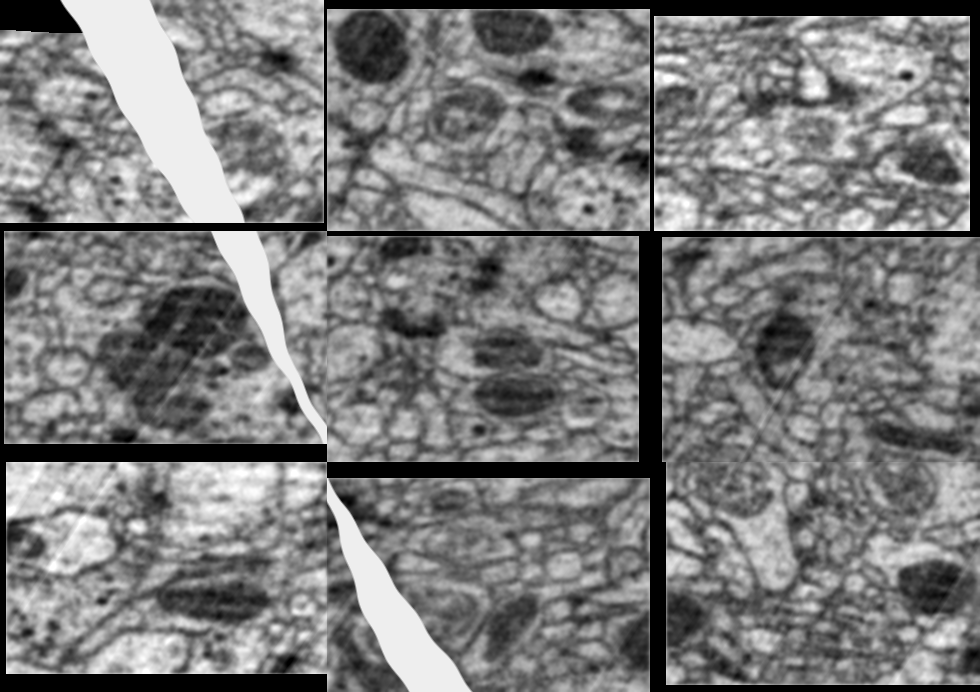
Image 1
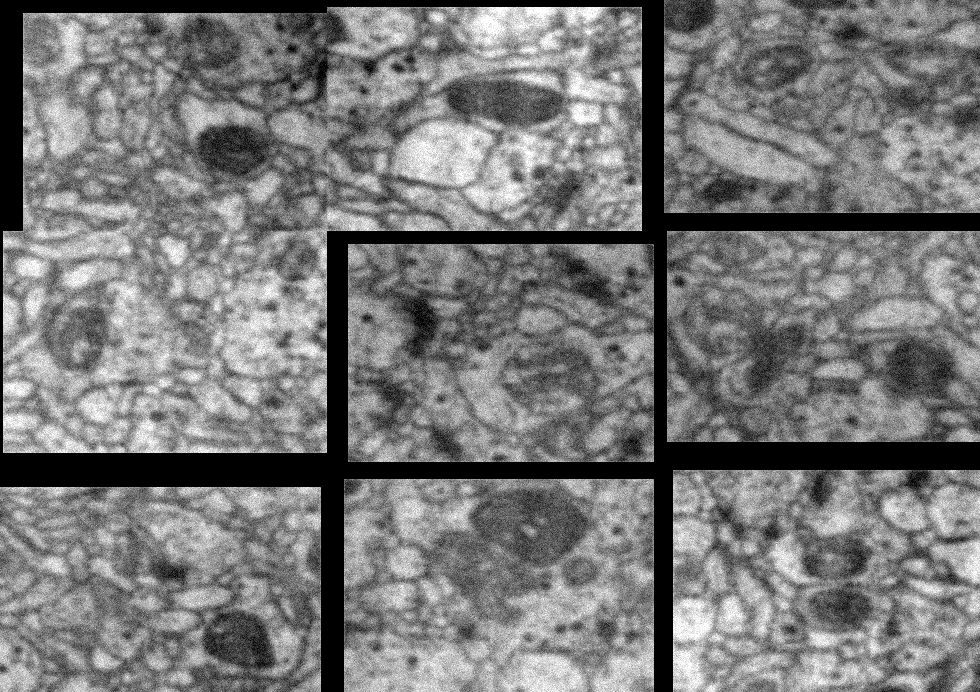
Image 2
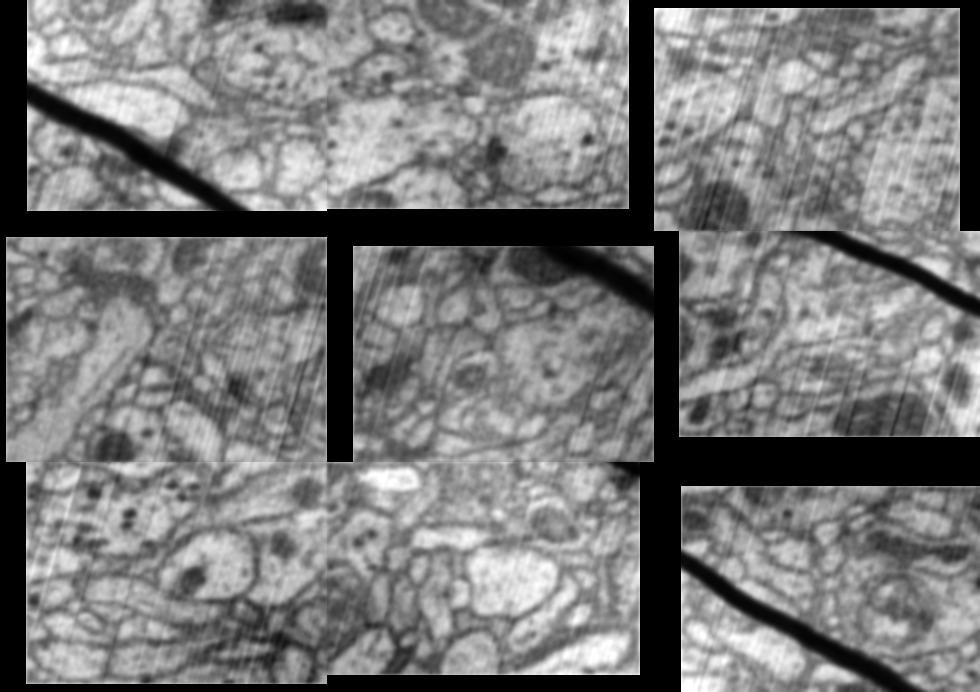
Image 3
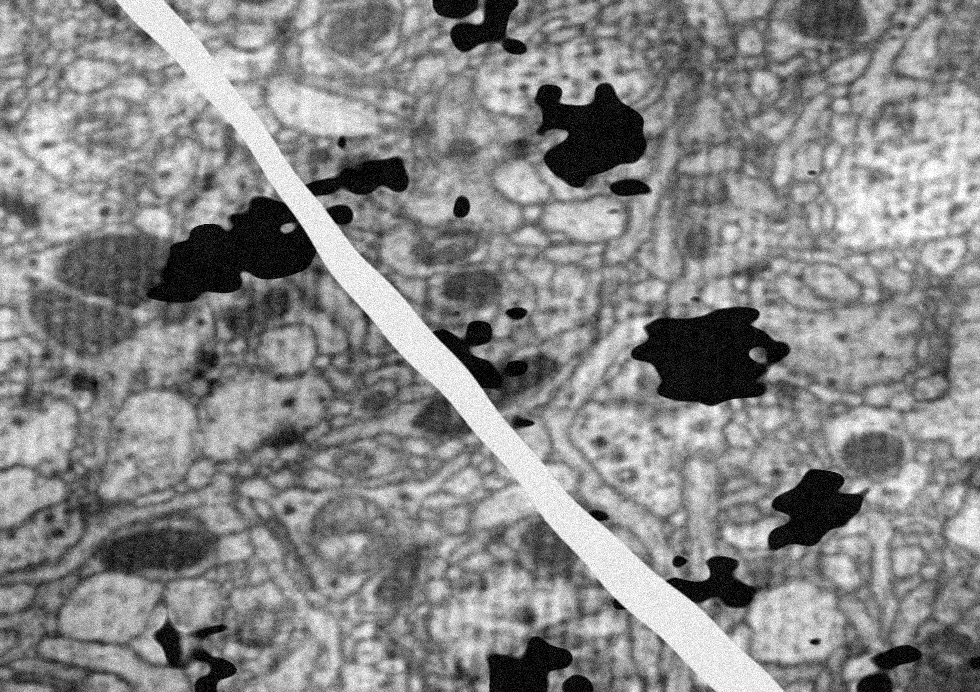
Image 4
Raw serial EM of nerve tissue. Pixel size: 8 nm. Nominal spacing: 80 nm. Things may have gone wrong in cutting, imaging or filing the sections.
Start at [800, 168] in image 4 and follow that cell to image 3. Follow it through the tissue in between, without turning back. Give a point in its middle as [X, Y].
[825, 151]

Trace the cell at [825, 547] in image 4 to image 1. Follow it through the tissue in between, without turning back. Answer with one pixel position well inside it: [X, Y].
[926, 667]

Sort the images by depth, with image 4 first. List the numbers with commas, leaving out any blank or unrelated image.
4, 2, 1, 3

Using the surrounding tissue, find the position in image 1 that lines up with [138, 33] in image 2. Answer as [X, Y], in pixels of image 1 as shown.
[831, 478]

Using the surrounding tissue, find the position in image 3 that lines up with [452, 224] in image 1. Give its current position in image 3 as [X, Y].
[108, 109]

